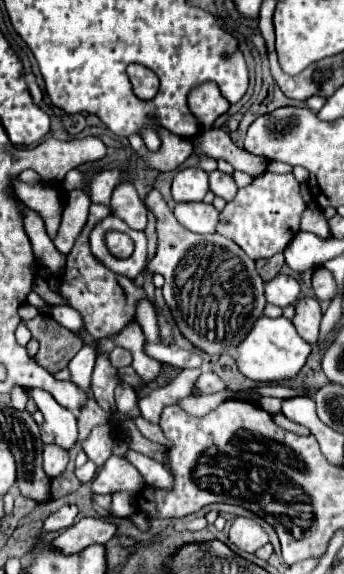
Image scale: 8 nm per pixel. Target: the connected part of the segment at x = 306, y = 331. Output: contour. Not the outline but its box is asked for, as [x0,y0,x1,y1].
[293,298,321,346]

